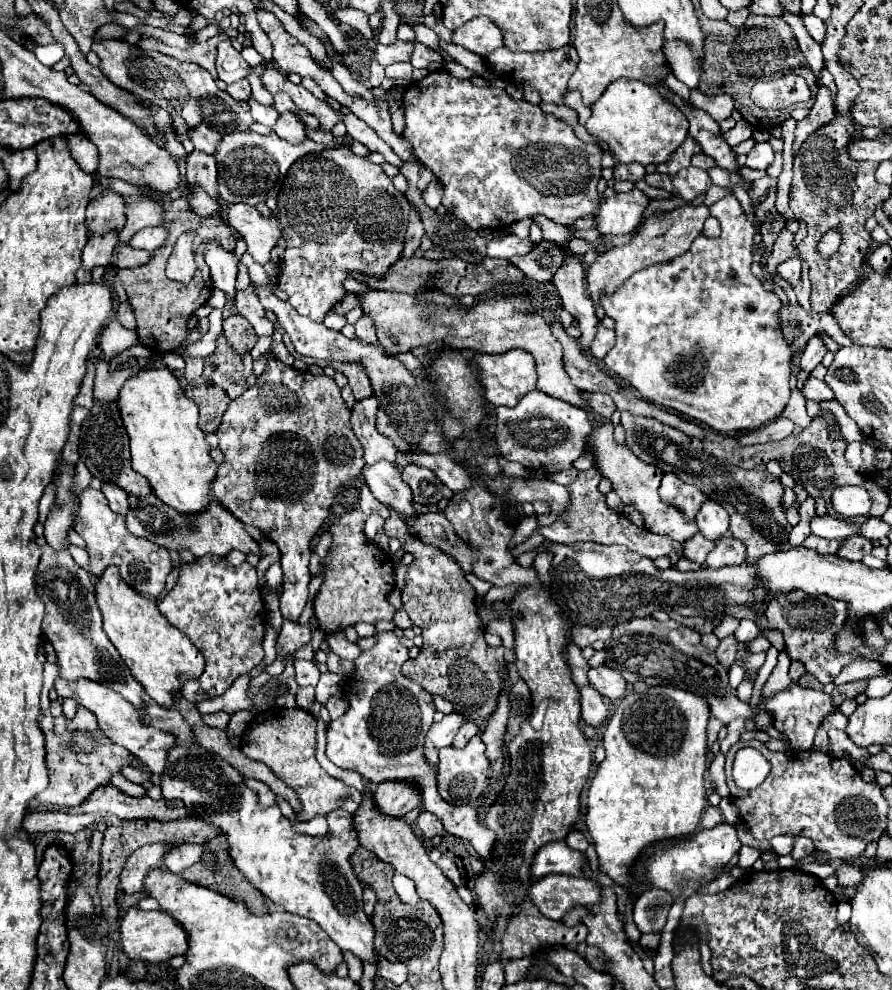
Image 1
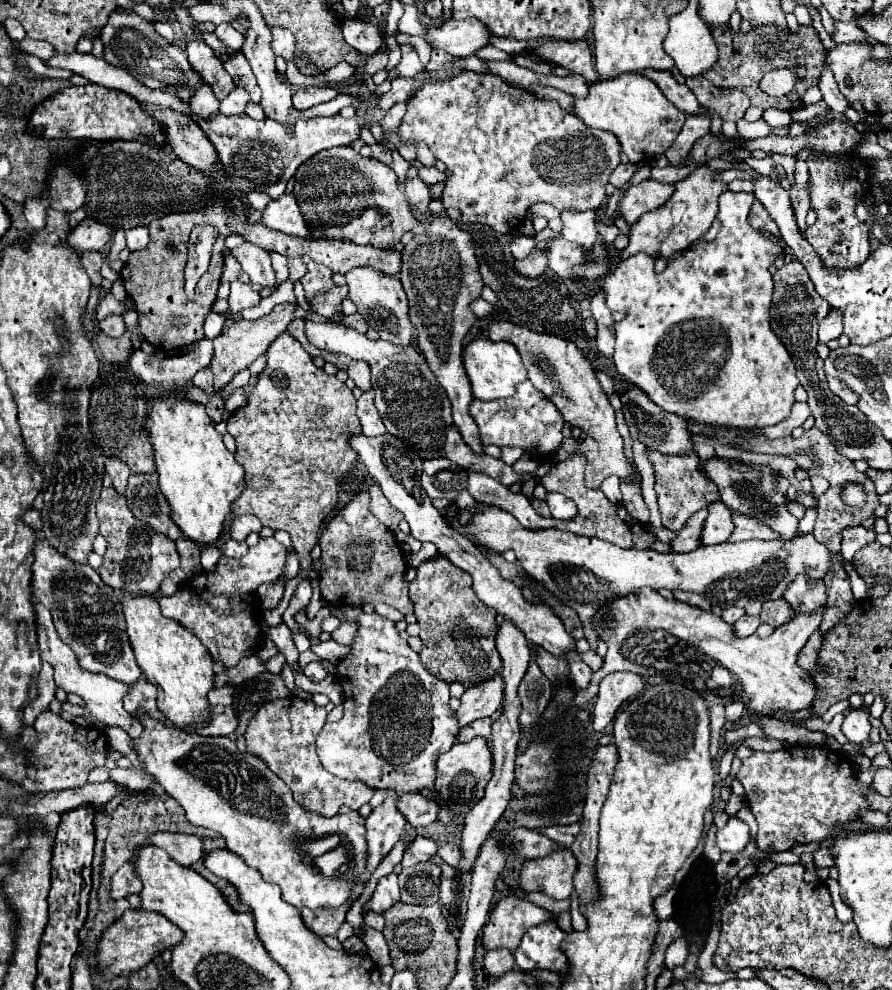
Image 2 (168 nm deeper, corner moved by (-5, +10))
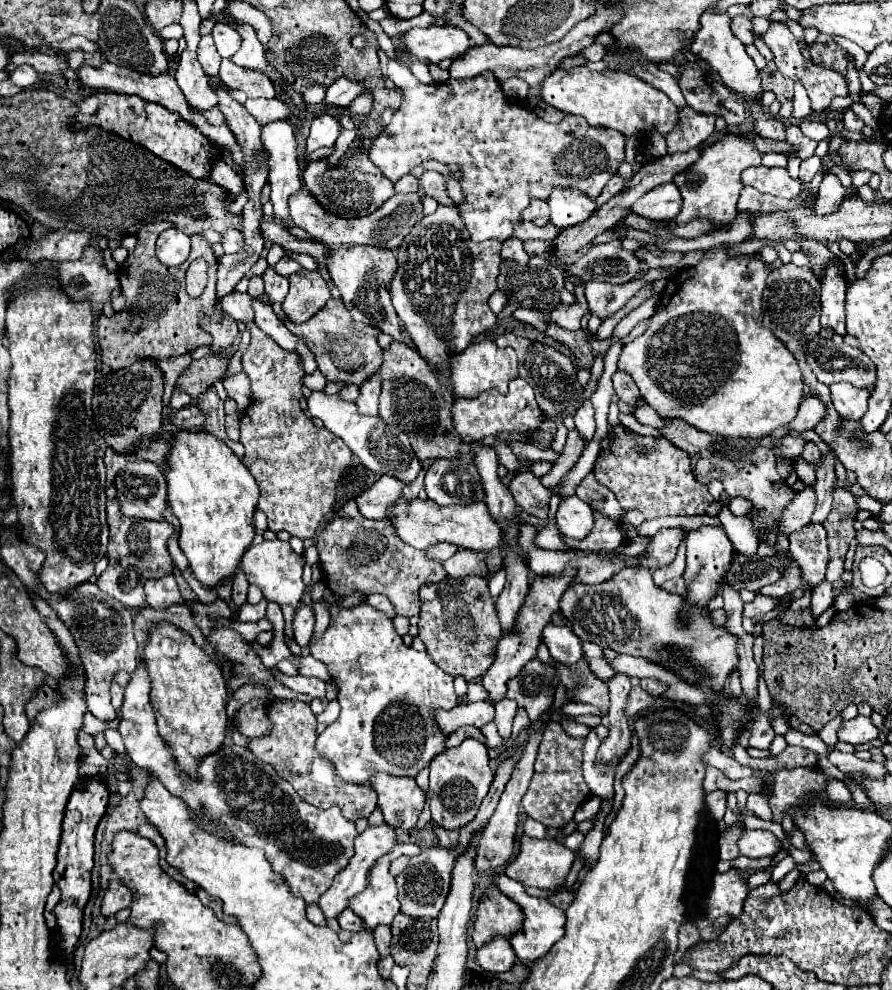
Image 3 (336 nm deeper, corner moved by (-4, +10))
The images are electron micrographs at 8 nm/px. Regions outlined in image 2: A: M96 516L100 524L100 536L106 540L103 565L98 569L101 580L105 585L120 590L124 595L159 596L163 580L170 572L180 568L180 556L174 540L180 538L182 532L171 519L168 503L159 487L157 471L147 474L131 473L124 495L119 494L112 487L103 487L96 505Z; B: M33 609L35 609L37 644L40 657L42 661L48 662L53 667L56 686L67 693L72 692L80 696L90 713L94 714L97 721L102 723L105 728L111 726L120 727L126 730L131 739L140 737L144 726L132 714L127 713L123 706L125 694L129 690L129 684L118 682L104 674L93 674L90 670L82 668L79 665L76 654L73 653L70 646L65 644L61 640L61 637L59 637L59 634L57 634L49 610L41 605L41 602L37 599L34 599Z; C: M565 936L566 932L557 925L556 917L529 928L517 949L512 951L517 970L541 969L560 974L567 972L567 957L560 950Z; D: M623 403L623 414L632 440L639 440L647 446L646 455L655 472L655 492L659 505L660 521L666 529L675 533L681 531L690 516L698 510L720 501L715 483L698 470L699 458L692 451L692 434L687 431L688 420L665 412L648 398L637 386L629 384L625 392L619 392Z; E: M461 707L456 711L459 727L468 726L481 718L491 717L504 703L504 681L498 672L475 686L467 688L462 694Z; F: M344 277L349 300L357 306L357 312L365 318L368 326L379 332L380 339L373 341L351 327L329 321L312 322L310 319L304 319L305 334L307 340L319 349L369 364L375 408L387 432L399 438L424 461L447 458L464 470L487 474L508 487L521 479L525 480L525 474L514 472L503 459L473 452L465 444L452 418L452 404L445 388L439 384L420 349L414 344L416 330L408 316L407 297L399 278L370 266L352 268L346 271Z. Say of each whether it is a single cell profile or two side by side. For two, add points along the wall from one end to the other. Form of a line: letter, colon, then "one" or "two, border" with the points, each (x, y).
A: two, border (124, 494), (126, 505), (135, 517), (173, 540)
B: one
C: one
D: two, border (648, 449), (655, 449), (662, 453), (686, 453), (689, 450), (691, 451)
E: one
F: two, border (379, 339), (400, 345), (413, 344)

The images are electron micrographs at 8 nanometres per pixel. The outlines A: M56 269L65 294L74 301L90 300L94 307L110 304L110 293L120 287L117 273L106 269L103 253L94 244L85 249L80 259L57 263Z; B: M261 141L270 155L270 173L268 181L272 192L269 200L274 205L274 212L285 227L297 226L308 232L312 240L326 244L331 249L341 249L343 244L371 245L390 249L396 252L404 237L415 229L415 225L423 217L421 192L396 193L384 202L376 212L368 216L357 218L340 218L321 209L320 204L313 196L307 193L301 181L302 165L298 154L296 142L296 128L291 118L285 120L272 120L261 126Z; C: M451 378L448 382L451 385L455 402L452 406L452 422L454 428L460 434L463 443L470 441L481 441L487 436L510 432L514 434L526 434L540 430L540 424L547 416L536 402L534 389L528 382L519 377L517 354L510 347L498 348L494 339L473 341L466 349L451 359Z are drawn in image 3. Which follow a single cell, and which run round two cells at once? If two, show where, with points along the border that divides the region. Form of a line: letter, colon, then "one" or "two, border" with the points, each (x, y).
A: one
B: two, border (303, 187), (287, 198), (288, 216), (293, 224)
C: two, border (519, 377), (515, 377), (508, 384), (505, 394), (491, 389), (475, 397), (455, 397)

